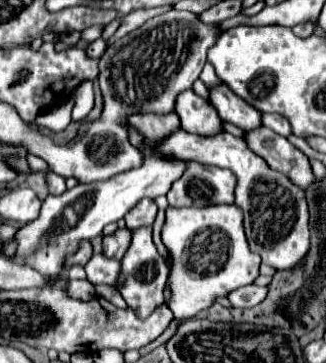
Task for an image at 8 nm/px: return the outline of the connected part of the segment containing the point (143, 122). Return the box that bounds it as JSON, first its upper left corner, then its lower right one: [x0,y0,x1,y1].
[128,113,180,147]

